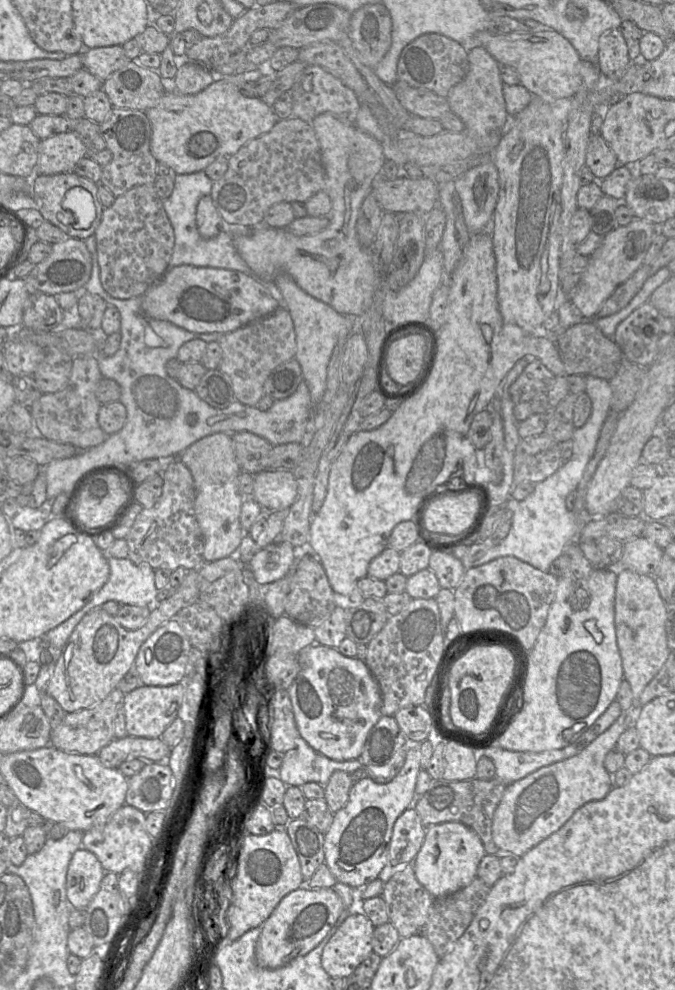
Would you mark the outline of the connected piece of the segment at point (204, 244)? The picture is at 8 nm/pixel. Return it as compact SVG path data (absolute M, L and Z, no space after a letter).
M204 171L191 174L174 175L174 189L170 197L163 201L164 210L172 225L175 243L172 255L168 264L168 269L181 265L191 265L195 267L219 268L242 272L265 288L271 291L274 298L279 299L279 290L274 282L267 282L255 275L237 253L233 245L233 237L226 231L220 231L213 238L204 239L198 232L196 224L196 209L200 199L210 195L213 181L210 180Z

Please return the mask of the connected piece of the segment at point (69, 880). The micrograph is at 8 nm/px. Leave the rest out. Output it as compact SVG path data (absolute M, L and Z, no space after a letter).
M80 848L69 863L66 876L66 895L76 909L85 910L100 889L107 872L90 851Z

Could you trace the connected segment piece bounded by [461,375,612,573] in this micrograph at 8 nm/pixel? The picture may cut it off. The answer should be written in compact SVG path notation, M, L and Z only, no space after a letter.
M592 375L585 377L585 393L592 402L592 412L586 423L576 428L573 437L573 453L567 463L546 480L535 484L534 491L523 501L513 502L512 525L507 537L500 543L493 543L490 537L483 542L468 546L461 562L465 569L486 564L496 558L513 556L534 568L547 573L552 563L563 555L569 543L573 543L583 527L583 516L571 512L567 507L567 498L576 490L582 480L585 469L593 458L603 424L608 416L612 401L610 381Z

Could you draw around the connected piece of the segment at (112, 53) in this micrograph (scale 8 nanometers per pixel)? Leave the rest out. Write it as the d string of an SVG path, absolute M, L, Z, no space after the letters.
M122 45L83 49L78 54L82 55L83 69L102 81L131 61L125 55Z

